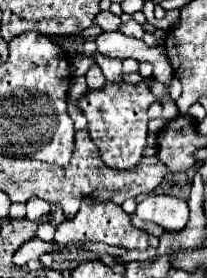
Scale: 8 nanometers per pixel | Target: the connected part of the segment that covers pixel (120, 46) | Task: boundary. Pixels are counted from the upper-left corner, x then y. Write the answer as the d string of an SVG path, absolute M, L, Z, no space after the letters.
M102 32L100 36L96 36L96 46L98 52L108 58L134 58L138 62L150 62L154 66L154 78L170 88L172 66L162 48L146 46L142 40L124 36L122 32Z

